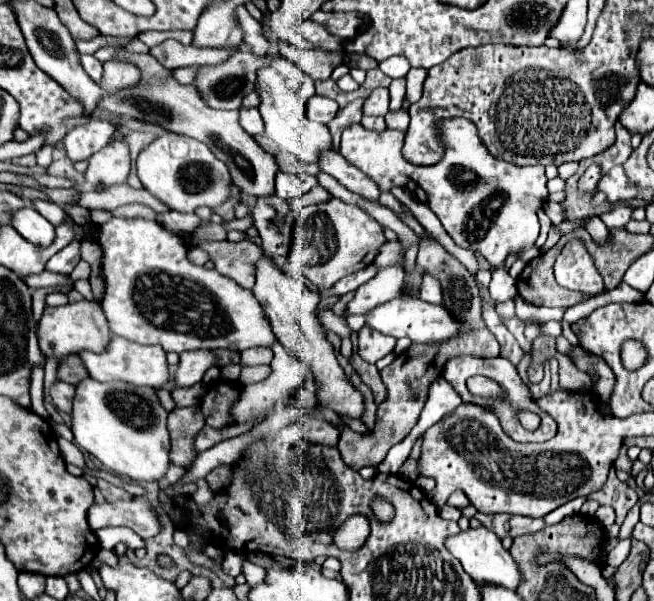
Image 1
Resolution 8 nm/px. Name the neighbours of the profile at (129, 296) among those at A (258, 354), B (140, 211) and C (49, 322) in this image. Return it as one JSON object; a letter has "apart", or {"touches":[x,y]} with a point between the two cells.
{"A":{"touches":[255,347]},"B":{"touches":[134,217]},"C":{"touches":[106,319]}}

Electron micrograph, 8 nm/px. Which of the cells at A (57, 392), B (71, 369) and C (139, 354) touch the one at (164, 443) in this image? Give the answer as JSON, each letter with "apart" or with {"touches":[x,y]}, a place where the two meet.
{"A":{"touches":[72,400]},"B":{"touches":[81,381]},"C":{"touches":[122,381]}}

